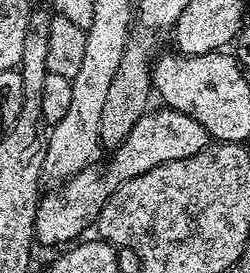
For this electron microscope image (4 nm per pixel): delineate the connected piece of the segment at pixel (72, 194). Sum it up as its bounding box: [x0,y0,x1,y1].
[34,106,212,245]

